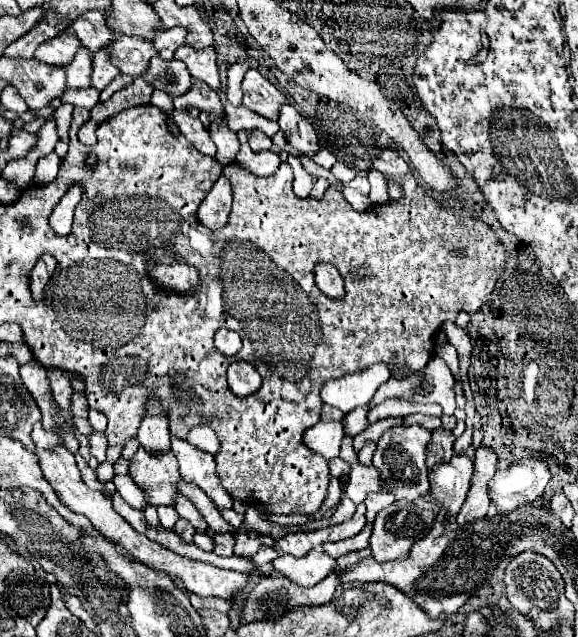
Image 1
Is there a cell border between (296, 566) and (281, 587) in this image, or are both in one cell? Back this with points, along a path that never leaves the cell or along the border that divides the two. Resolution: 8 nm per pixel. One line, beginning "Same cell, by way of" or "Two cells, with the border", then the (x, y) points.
Two cells, with the border (273, 572), (287, 577), (291, 582), (297, 583), (300, 587), (310, 588), (322, 581), (322, 579), (325, 579), (332, 571), (338, 569)

